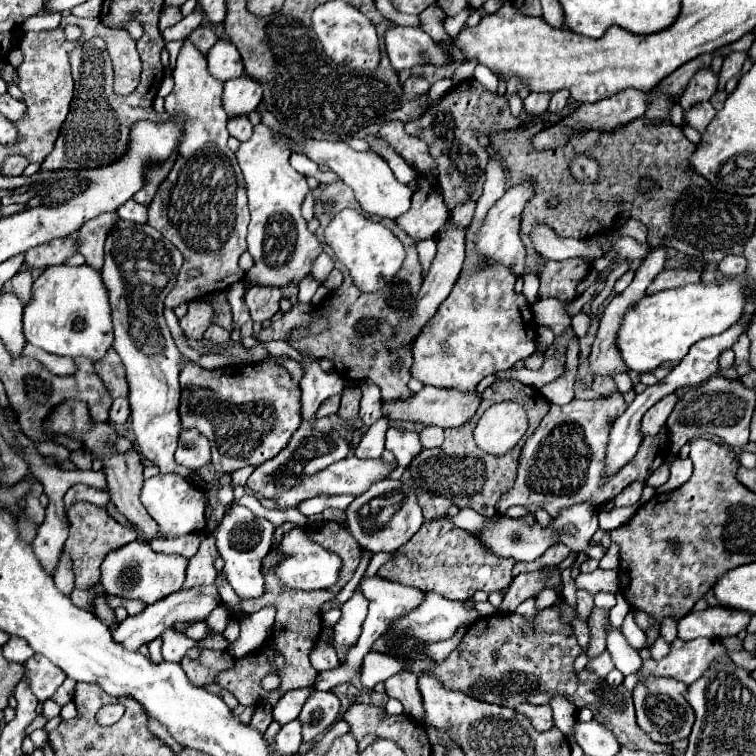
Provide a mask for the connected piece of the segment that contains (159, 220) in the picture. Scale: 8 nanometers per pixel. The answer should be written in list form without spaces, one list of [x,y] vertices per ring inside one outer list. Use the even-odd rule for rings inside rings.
[[[188,40],[178,54],[172,78],[176,86],[166,96],[164,108],[168,114],[180,114],[184,118],[184,134],[170,174],[148,204],[148,224],[162,232],[184,256],[176,286],[166,296],[166,308],[222,292],[244,278],[238,258],[246,252],[246,226],[250,222],[244,178],[234,152],[226,146],[230,136],[226,130],[228,116],[220,104],[224,82],[208,76],[206,56],[200,56]],[[190,268],[198,268],[202,274],[190,280],[186,278]]]

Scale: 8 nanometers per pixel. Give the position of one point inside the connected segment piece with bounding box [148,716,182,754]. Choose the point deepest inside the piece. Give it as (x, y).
(154, 726)

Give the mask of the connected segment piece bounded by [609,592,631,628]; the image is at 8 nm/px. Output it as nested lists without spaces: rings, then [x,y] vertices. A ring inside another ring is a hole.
[[[621,592],[615,594],[617,603],[609,611],[609,621],[613,628],[620,628],[626,615],[631,610],[631,606],[628,604]]]

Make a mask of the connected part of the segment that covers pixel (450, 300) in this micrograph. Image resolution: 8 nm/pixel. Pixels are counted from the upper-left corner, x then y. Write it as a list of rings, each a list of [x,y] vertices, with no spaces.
[[[480,268],[462,272],[450,296],[440,304],[436,316],[412,342],[412,378],[426,386],[474,392],[478,382],[488,374],[508,370],[518,360],[528,358],[536,350],[536,332],[534,326],[528,326],[526,322],[526,299],[522,293],[514,292],[514,282],[516,278],[506,268]]]

